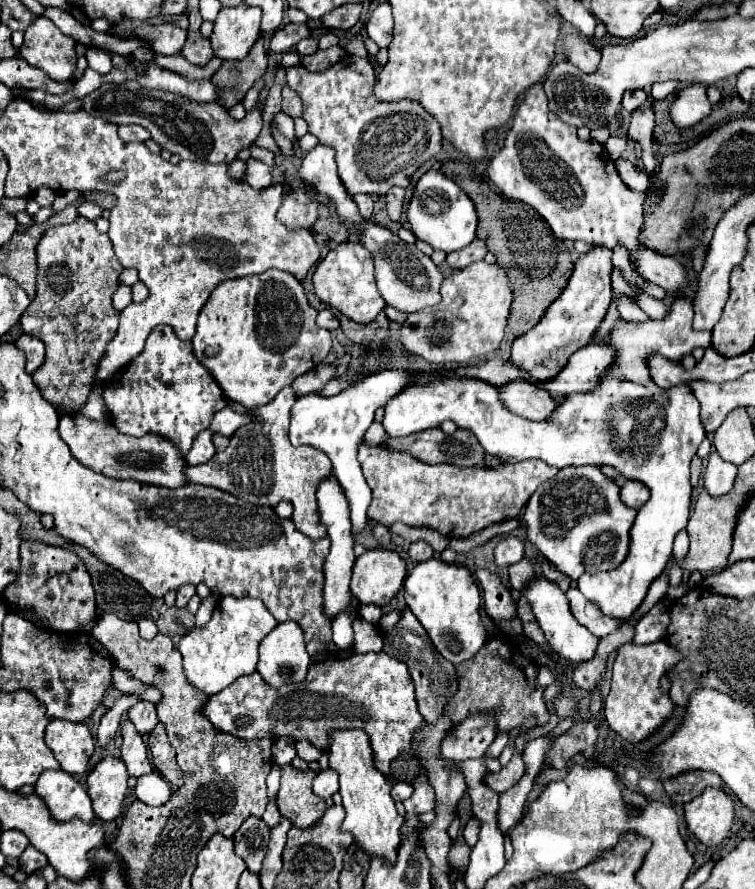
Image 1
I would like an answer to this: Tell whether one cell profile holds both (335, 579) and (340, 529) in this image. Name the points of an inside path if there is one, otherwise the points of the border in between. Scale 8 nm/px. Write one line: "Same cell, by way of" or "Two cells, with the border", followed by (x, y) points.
Same cell, by way of (341, 553)

